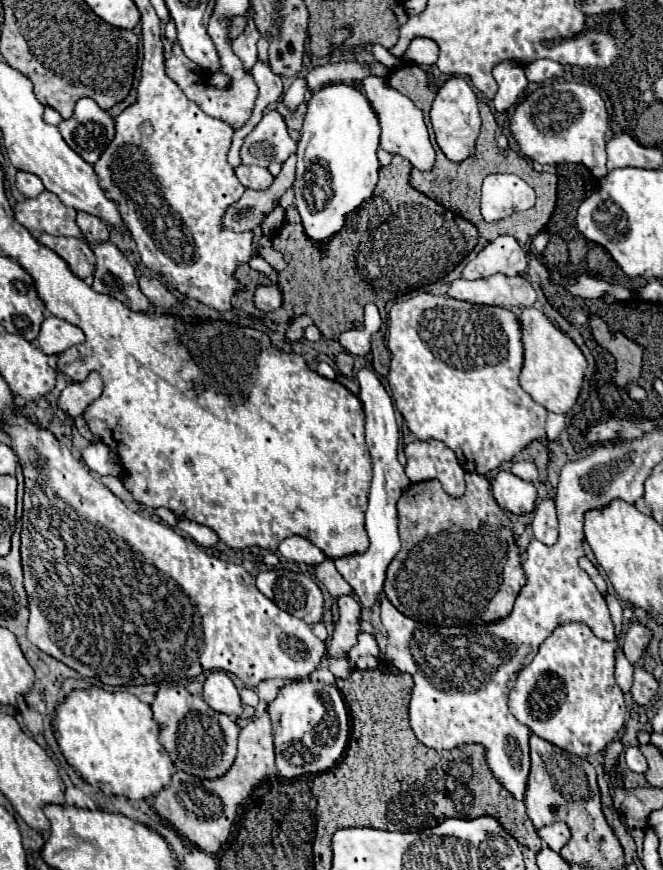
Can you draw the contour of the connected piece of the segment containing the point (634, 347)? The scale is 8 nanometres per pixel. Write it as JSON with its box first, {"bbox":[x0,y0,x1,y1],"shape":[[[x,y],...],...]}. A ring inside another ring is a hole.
{"bbox":[590,316,642,390],"shape":[[[590,316],[590,328],[594,340],[616,358],[616,384],[618,388],[626,390],[630,382],[640,378],[642,348],[620,332],[610,334],[608,324],[598,316]]]}

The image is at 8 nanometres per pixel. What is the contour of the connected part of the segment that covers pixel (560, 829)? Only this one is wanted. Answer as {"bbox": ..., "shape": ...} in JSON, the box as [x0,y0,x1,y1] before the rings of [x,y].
{"bbox":[536,822,570,852],"shape":[[[554,822],[548,828],[540,828],[536,832],[548,844],[548,848],[552,848],[554,852],[560,852],[562,846],[570,840],[570,830],[562,822]]]}

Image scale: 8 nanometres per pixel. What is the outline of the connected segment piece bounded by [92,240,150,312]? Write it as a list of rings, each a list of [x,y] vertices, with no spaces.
[[[110,240],[94,244],[96,272],[92,288],[124,302],[130,310],[146,312],[150,302],[138,288],[138,278],[132,264]]]

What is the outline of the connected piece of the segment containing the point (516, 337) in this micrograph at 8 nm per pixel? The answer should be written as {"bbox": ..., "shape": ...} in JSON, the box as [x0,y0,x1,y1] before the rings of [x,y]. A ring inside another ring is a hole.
{"bbox":[388,292,546,474],"shape":[[[426,292],[414,294],[404,300],[398,300],[388,312],[388,350],[392,352],[392,362],[390,362],[390,374],[388,374],[388,384],[396,402],[396,408],[400,410],[400,414],[404,416],[408,428],[412,434],[418,436],[418,440],[438,440],[444,442],[458,458],[460,466],[466,472],[478,472],[478,474],[488,474],[490,470],[510,462],[514,456],[518,456],[526,446],[530,446],[534,440],[540,440],[546,436],[546,408],[542,408],[540,404],[534,404],[534,400],[522,390],[518,376],[522,370],[522,362],[524,362],[524,348],[522,348],[522,326],[520,320],[514,312],[498,308],[498,306],[478,306],[478,304],[468,304],[468,302],[460,302],[460,300],[450,300],[448,296],[432,296]]]}

